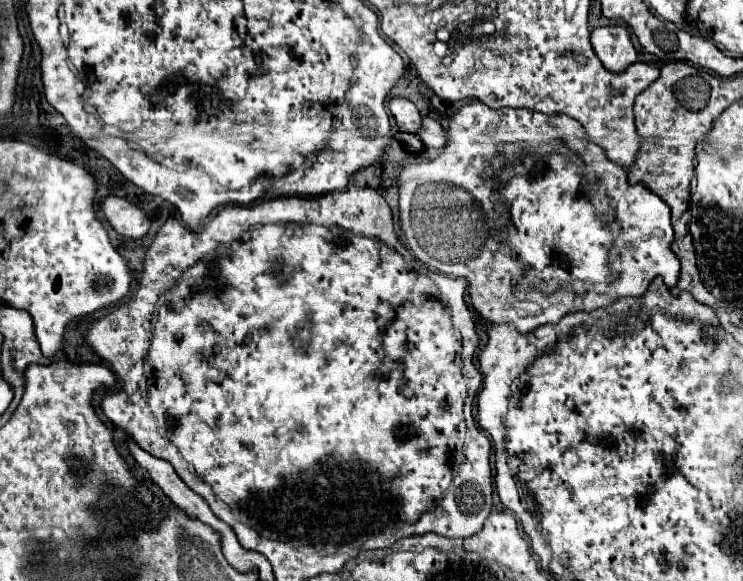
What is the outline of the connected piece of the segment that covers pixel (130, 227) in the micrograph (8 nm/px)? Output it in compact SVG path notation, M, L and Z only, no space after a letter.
M107 197L101 205L111 227L131 239L141 239L149 233L151 217L121 197Z

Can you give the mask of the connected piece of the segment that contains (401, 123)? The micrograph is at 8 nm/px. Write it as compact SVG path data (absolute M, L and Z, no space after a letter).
M391 99L389 101L389 111L395 117L395 123L399 127L399 131L405 133L417 133L421 127L421 115L417 111L417 107L407 101L407 99Z

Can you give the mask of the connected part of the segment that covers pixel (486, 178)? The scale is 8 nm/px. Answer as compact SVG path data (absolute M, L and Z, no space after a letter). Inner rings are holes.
M473 101L465 107L461 107L461 111L453 117L451 125L449 125L449 139L447 139L447 145L445 149L435 157L435 159L427 159L427 157L419 157L415 163L411 165L405 165L401 175L399 175L399 209L401 209L401 231L403 231L403 239L405 243L411 247L411 251L415 253L415 257L425 263L429 269L437 271L437 273L445 273L445 275L451 275L451 277L465 277L469 281L469 295L471 295L471 305L489 321L489 323L511 323L519 329L519 333L527 333L539 325L545 325L545 323L557 323L565 313L571 313L571 311L593 311L597 307L605 307L605 305L611 305L615 299L619 297L641 297L649 283L661 275L665 279L665 285L667 287L673 287L677 283L677 277L679 277L679 259L675 257L675 253L669 249L669 245L673 243L673 227L671 227L671 211L667 207L665 201L661 201L655 193L651 193L647 187L643 185L629 185L627 181L627 171L623 167L619 167L617 163L609 161L605 157L605 151L601 147L597 147L595 143L591 143L587 137L585 137L585 131L581 127L579 121L567 117L567 115L543 115L543 113L535 113L535 111L527 111L527 109L489 109L487 105L483 105L481 101ZM503 205L503 211L505 211L505 217L503 217L503 223L505 223L505 231L501 231L501 227L495 225L495 216L499 216L498 210ZM499 231L501 231L501 237L505 243L509 243L511 247L511 253L513 257L525 266L524 269L528 270L531 267L531 271L527 271L527 283L531 289L547 295L547 291L555 291L555 299L551 305L547 305L545 309L541 309L539 313L535 315L525 315L521 311L515 311L513 307L509 307L509 293L519 289L524 284L525 279L521 279L523 273L521 271L515 272L515 260L509 253L509 251L501 251L503 243L499 239Z

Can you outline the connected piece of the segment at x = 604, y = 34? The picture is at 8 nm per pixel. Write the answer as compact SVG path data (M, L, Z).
M597 27L591 29L591 45L603 67L611 73L623 73L637 61L637 51L625 27Z

